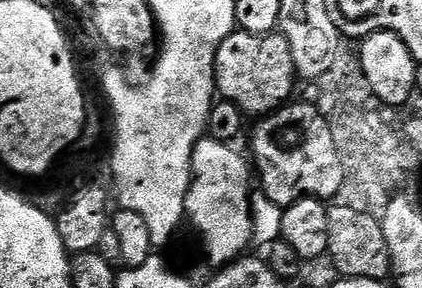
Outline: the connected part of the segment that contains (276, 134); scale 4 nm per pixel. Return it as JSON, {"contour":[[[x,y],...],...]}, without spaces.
{"contour":[[[293,105],[259,120],[262,122],[252,129],[252,165],[257,180],[258,177],[262,180],[267,199],[279,205],[282,211],[291,209],[308,197],[315,197],[323,203],[329,202],[329,197],[337,198],[346,176],[345,164],[326,129],[325,116],[310,105]]]}

